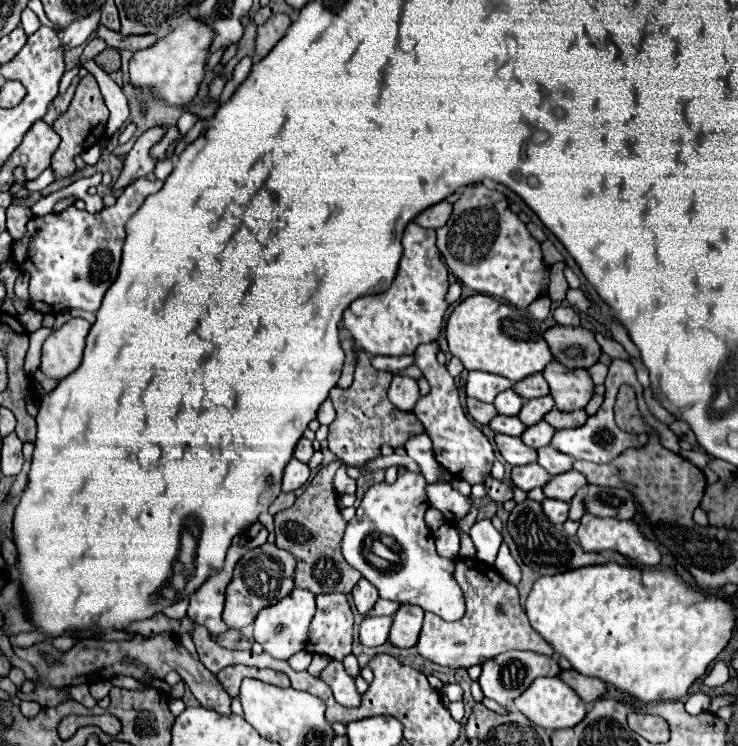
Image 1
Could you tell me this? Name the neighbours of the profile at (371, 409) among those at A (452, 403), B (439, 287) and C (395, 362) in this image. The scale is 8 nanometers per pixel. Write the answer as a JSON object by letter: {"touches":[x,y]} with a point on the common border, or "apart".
{"A":{"touches":[419,420]},"B":{"touches":[363,349]},"C":{"touches":[379,369]}}

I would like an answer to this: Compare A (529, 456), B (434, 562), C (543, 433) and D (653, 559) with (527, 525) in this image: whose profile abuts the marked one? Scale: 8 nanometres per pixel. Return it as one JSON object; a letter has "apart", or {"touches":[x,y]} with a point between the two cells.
{"A":"apart","B":"apart","C":"apart","D":{"touches":[601,550]}}

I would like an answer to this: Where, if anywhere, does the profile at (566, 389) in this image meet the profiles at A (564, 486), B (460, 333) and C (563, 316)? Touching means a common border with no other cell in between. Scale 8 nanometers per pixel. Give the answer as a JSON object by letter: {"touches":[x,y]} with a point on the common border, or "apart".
{"A":"apart","B":{"touches":[545,365]},"C":"apart"}

